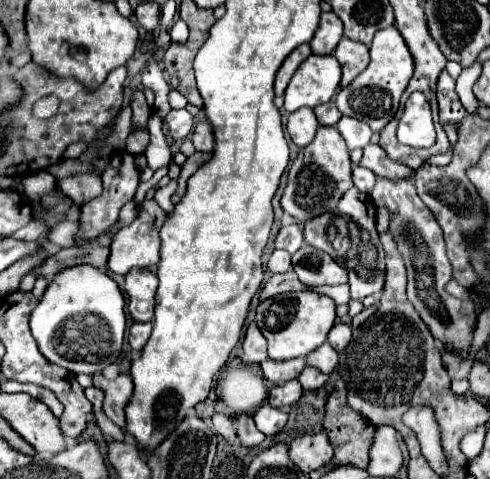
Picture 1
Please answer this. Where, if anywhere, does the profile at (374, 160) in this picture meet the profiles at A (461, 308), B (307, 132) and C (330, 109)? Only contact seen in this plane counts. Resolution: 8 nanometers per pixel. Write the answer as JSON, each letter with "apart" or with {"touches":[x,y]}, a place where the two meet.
{"A":{"touches":[394,178]},"B":"apart","C":"apart"}

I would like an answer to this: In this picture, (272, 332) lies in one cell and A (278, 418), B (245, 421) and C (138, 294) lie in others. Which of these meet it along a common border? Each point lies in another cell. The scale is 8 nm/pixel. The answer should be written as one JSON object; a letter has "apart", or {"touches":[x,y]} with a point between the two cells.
{"A":"apart","B":"apart","C":"apart"}

